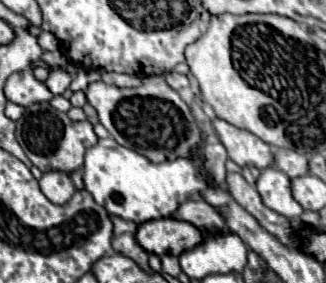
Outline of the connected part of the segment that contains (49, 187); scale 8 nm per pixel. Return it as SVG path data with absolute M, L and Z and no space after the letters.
M48 170L40 178L40 190L46 194L46 198L54 204L66 204L70 196L76 192L70 174L62 170Z

